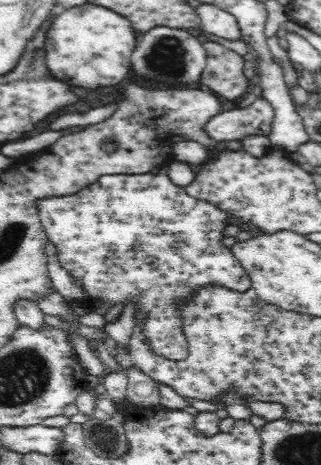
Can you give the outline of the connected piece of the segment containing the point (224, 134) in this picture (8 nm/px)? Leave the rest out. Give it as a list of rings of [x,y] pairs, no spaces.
[[[259,99],[249,111],[235,109],[212,117],[211,121],[207,122],[207,129],[203,129],[203,133],[207,133],[207,138],[215,141],[233,141],[244,138],[245,135],[255,134],[267,136],[273,115],[271,104],[266,99]]]

